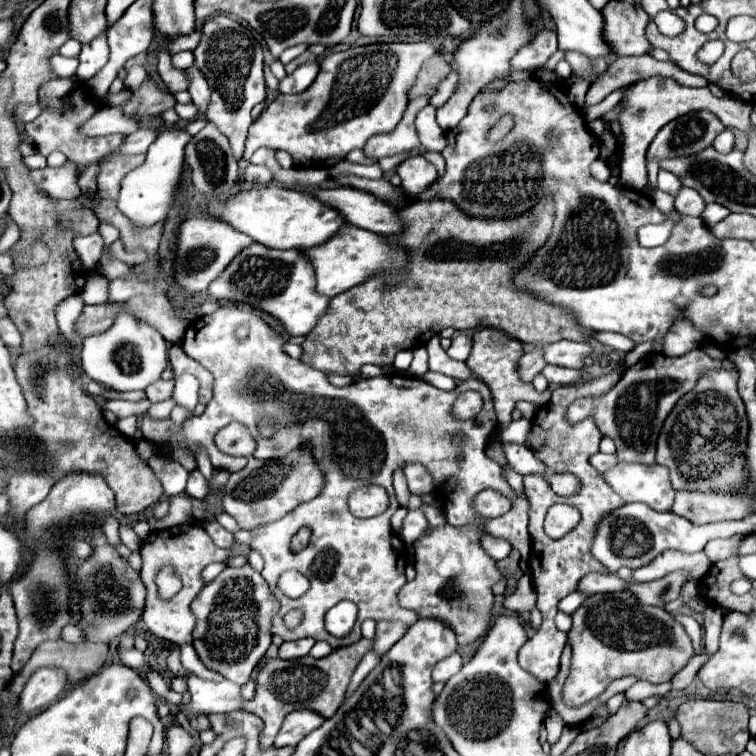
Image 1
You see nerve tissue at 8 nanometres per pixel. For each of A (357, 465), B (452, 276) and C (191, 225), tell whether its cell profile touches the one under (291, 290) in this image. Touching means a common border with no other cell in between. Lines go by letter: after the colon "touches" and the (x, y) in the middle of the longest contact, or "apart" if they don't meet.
A: touches (230, 303)
B: touches (321, 316)
C: touches (227, 266)

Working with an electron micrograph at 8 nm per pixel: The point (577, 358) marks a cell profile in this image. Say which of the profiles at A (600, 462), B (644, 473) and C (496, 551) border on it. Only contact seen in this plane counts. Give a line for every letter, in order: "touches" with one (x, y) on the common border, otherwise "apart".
A: apart
B: apart
C: apart

